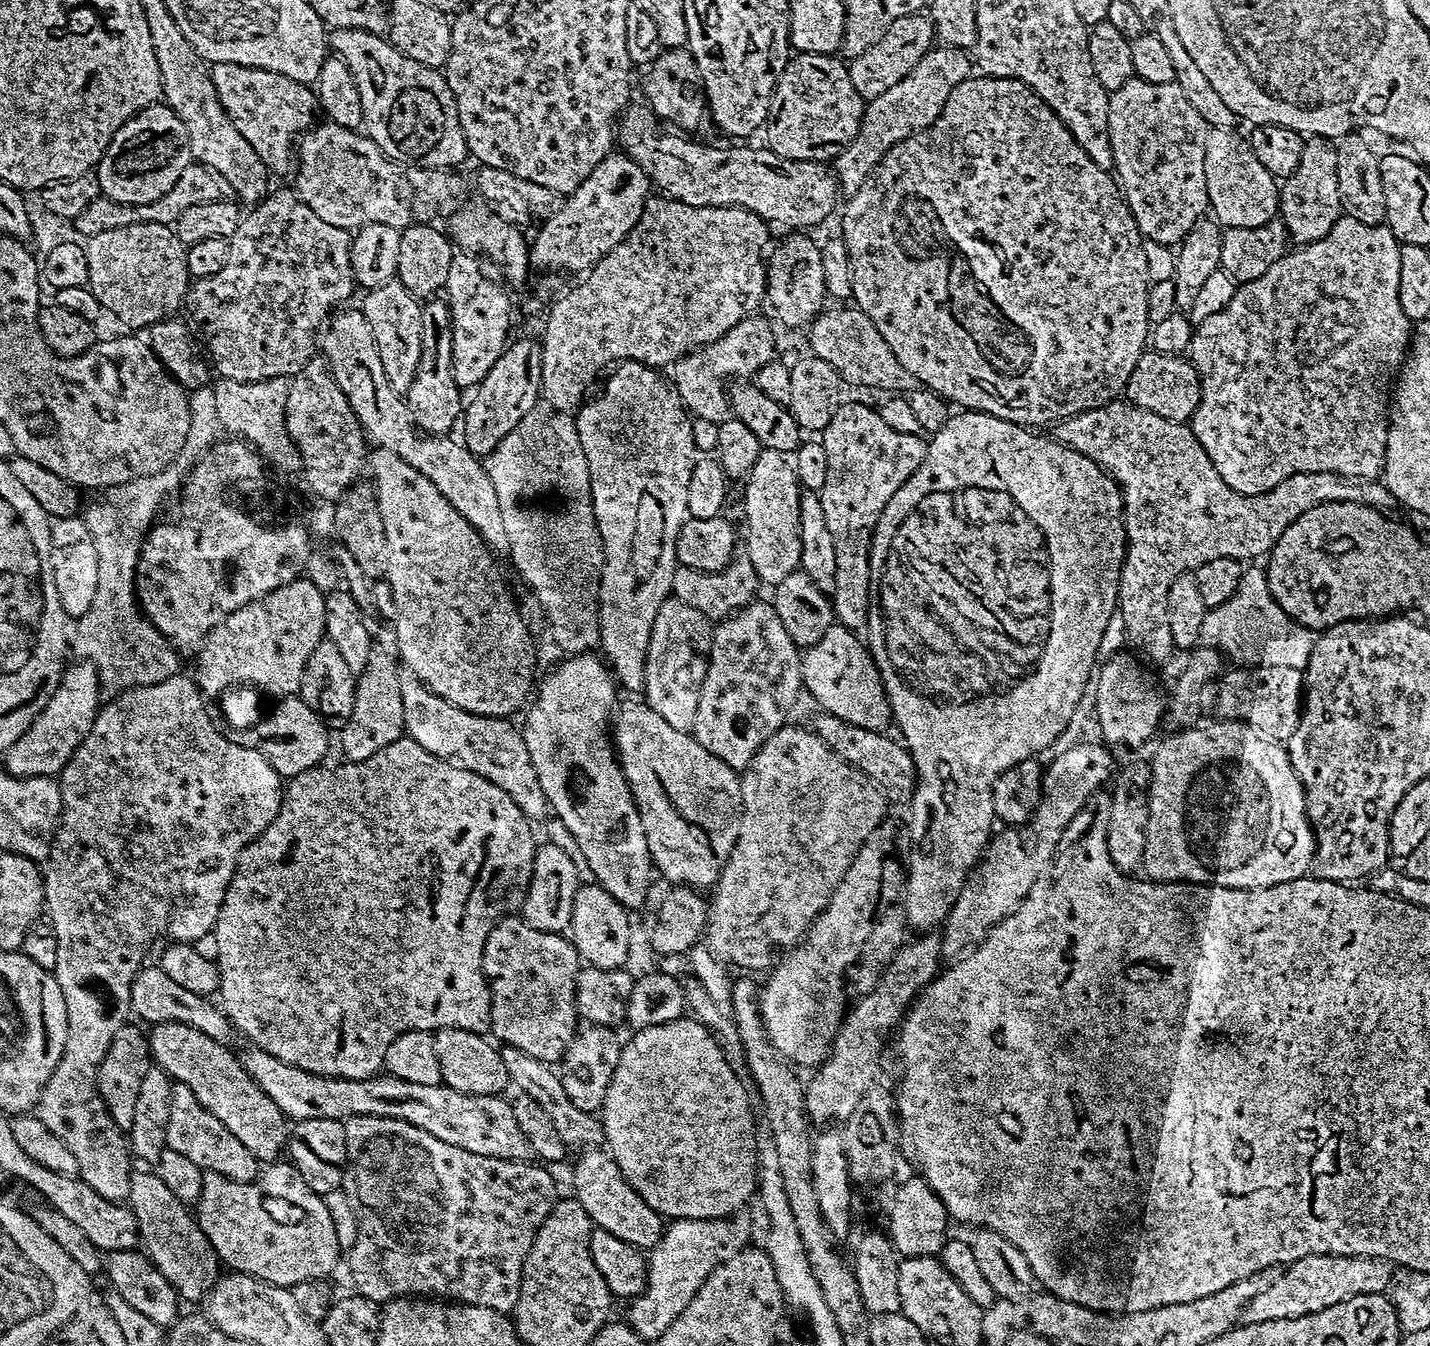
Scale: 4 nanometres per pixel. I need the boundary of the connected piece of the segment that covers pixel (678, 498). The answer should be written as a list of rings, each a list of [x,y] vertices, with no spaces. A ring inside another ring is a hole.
[[[625,360],[617,363],[607,376],[595,395],[585,399],[575,413],[574,431],[580,439],[582,454],[586,454],[586,466],[590,470],[592,513],[596,519],[600,545],[604,547],[598,597],[599,651],[604,652],[609,666],[616,671],[621,686],[639,693],[644,686],[644,671],[647,668],[654,618],[658,618],[662,602],[673,595],[672,583],[676,580],[676,568],[678,569],[676,543],[685,522],[690,518],[690,474],[694,474],[698,451],[692,433],[693,421],[675,387],[665,377],[664,381],[657,369],[633,360]]]

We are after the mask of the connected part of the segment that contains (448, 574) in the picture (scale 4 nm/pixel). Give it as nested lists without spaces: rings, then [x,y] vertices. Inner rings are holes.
[[[373,447],[366,464],[370,472],[372,468],[370,483],[376,490],[378,510],[382,514],[382,530],[386,530],[386,566],[388,567],[386,578],[390,582],[390,590],[394,590],[394,606],[398,606],[398,614],[394,621],[394,627],[396,627],[394,652],[399,663],[418,677],[434,694],[438,694],[438,698],[442,698],[470,714],[511,717],[513,715],[511,712],[518,711],[520,707],[523,709],[529,703],[534,692],[534,681],[537,679],[536,640],[532,637],[535,636],[533,629],[529,628],[528,623],[522,618],[517,597],[515,595],[512,597],[512,592],[508,589],[507,582],[504,581],[504,572],[500,569],[499,562],[496,561],[499,560],[497,553],[491,552],[486,546],[486,542],[482,542],[478,530],[474,530],[474,526],[470,526],[470,522],[466,522],[466,518],[462,518],[462,514],[458,514],[458,510],[454,510],[454,506],[450,506],[450,502],[446,502],[446,498],[442,498],[438,486],[434,486],[434,482],[422,478],[422,474],[418,474],[418,470],[414,470],[414,466],[402,462],[402,458],[398,458],[398,454],[390,454],[390,450],[385,448]]]

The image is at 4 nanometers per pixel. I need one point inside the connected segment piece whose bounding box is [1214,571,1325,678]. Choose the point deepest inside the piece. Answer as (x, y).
(1252, 627)

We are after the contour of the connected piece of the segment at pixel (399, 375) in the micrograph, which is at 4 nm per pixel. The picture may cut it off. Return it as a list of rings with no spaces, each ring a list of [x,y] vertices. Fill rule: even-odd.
[[[398,278],[371,289],[365,296],[368,297],[362,303],[362,311],[366,322],[370,322],[370,330],[378,346],[378,358],[382,358],[382,370],[386,370],[386,378],[390,378],[390,386],[394,386],[396,392],[407,394],[422,354],[421,301],[405,290]]]

